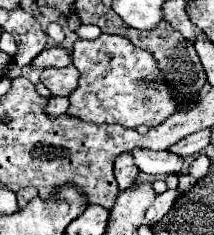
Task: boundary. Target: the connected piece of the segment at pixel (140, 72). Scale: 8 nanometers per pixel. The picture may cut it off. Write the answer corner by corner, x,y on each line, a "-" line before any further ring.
102,33
94,41
78,39
72,47
72,63
80,71
80,83
70,95
70,107
66,111
70,117
80,117
82,121
96,125
116,123
126,129
138,125
156,127
182,105
164,83
154,57
148,51
134,47
126,37

